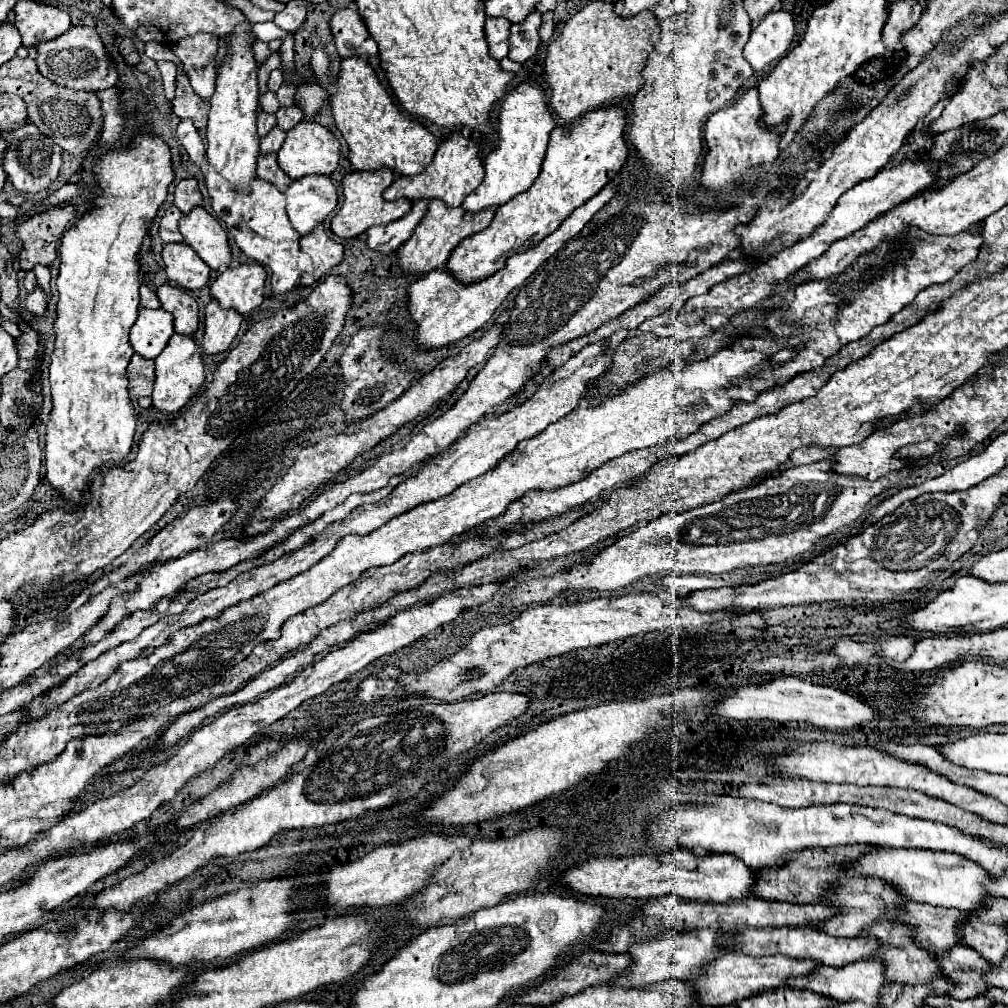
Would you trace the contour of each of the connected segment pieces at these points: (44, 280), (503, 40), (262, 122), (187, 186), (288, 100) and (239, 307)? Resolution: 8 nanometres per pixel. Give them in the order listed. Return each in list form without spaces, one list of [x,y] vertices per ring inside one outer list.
[[[37,265],[37,269],[33,269],[35,271],[35,275],[37,275],[37,283],[39,283],[39,287],[43,289],[43,293],[45,293],[45,297],[47,297],[47,303],[49,303],[49,299],[51,299],[51,287],[49,287],[49,281],[51,281],[51,271],[47,269],[47,267],[39,267]]]
[[[487,17],[485,35],[489,43],[489,53],[495,59],[503,59],[509,53],[509,27],[511,23],[503,17]]]
[[[261,113],[257,117],[257,131],[259,131],[259,137],[265,137],[267,133],[271,133],[271,129],[275,127],[275,115],[269,115],[269,113]]]
[[[195,177],[189,179],[181,179],[179,185],[175,187],[175,207],[179,207],[179,211],[183,215],[189,215],[189,211],[197,205],[203,203],[203,195],[199,191],[199,181]]]
[[[281,85],[281,89],[277,91],[279,105],[281,105],[281,107],[293,105],[293,95],[295,95],[295,85]]]
[[[247,263],[247,265],[235,265],[229,267],[227,271],[219,273],[219,277],[211,285],[211,295],[213,299],[223,307],[223,309],[235,309],[237,313],[245,315],[251,309],[259,307],[263,303],[263,287],[265,287],[265,269],[259,263]]]

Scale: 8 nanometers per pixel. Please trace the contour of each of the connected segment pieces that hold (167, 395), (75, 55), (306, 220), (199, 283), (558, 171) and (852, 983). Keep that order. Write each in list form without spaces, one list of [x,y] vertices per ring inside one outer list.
[[[173,335],[169,345],[163,349],[163,353],[155,359],[155,389],[153,389],[153,407],[165,415],[171,415],[179,411],[203,385],[205,373],[203,373],[203,359],[201,349],[197,343],[187,335]]]
[[[75,25],[61,37],[37,45],[37,51],[39,51],[37,69],[41,71],[43,77],[51,79],[57,85],[63,85],[75,91],[101,91],[101,89],[113,87],[119,79],[117,65],[109,57],[101,37],[93,27]]]
[[[307,175],[291,183],[285,201],[293,229],[307,235],[337,207],[337,193],[329,177]]]
[[[169,243],[163,247],[163,263],[167,277],[187,291],[201,289],[211,275],[211,269],[185,243]]]
[[[619,107],[595,109],[567,127],[555,127],[551,131],[547,155],[537,181],[525,193],[519,193],[507,205],[499,207],[489,227],[473,237],[463,239],[461,245],[453,249],[445,263],[451,277],[455,277],[455,281],[461,285],[487,279],[487,275],[503,269],[511,255],[535,247],[577,207],[585,205],[593,195],[597,195],[619,173],[627,159],[623,127],[625,111]]]
[[[865,959],[865,961],[855,961],[845,967],[817,967],[811,975],[807,977],[795,977],[789,981],[791,987],[797,989],[811,989],[815,993],[827,993],[829,997],[837,1001],[861,1001],[865,1005],[879,1005],[879,989],[887,985],[887,975],[885,975],[885,963],[881,959]]]

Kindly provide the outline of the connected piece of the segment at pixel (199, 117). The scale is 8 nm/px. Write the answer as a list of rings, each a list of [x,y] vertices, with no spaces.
[[[185,73],[177,75],[177,89],[175,89],[175,99],[173,99],[171,107],[177,117],[189,117],[195,123],[197,131],[203,131],[207,127],[209,105],[203,103],[199,99],[199,95],[191,89]]]

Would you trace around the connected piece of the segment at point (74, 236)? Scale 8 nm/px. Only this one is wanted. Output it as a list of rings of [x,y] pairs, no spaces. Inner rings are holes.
[[[141,135],[129,149],[105,153],[93,167],[101,193],[95,197],[93,211],[83,215],[77,225],[63,233],[59,247],[59,303],[55,321],[55,351],[51,353],[49,381],[53,409],[45,433],[45,467],[47,481],[69,503],[79,503],[87,487],[89,475],[101,465],[121,463],[135,435],[135,413],[127,391],[125,369],[133,357],[129,345],[129,329],[139,313],[139,265],[137,253],[147,231],[147,221],[155,217],[159,205],[167,197],[167,187],[173,181],[169,147],[151,135]]]

